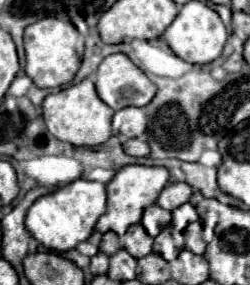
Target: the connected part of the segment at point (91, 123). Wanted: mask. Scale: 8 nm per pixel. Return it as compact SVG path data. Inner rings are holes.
M89 78L69 88L63 88L57 94L49 94L43 100L43 120L47 124L47 130L55 138L69 142L73 146L91 148L91 146L99 146L107 142L111 138L111 118L113 118L113 110L109 110L109 106L105 106L101 98L97 98L95 86Z

